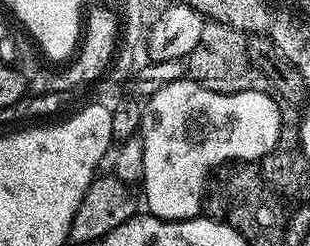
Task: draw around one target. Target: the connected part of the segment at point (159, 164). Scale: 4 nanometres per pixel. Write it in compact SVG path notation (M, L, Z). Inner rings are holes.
M183 77L174 80L171 83L164 84L158 92L149 96L148 102L144 107L142 116L142 125L140 134L142 144L144 145L144 173L142 174L142 183L146 187L146 203L149 214L156 216L157 219L165 219L167 221L177 221L179 219L193 219L199 214L198 211L202 207L202 194L206 191L206 178L210 175L213 167L218 167L221 163L226 163L229 159L233 161L257 161L263 159L271 151L275 150L278 138L282 129L282 108L279 100L275 98L269 90L263 91L234 91L230 95L225 95L223 91L213 91L207 87L202 87L189 77Z

